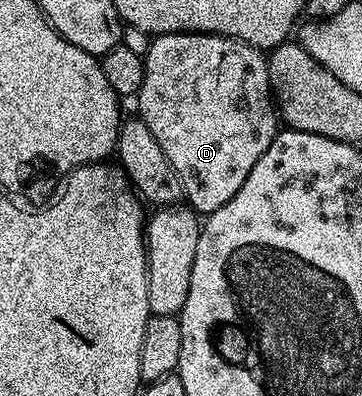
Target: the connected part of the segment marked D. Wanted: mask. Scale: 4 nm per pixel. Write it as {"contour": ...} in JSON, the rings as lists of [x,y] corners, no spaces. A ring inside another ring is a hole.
{"contour":[[[162,33],[149,40],[148,50],[142,56],[144,58],[144,82],[140,92],[134,98],[134,104],[140,108],[139,120],[144,121],[146,127],[150,127],[150,135],[158,139],[158,147],[162,147],[162,155],[170,159],[170,167],[174,167],[184,188],[183,200],[200,215],[218,211],[222,203],[230,203],[230,199],[238,195],[238,187],[246,183],[246,175],[254,171],[254,163],[262,159],[266,147],[270,147],[270,143],[276,138],[278,132],[278,113],[274,108],[274,94],[268,82],[268,62],[265,54],[245,41],[235,41],[232,37],[217,37],[214,33]]]}

